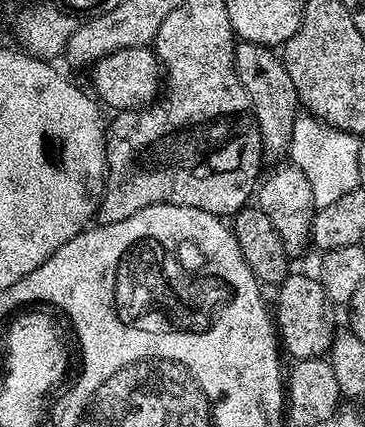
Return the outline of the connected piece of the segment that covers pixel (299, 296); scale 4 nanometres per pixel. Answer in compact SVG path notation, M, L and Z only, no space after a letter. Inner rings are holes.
M291 273L276 288L277 311L275 307L275 323L279 330L280 344L293 354L294 360L319 359L329 354L333 337L339 324L333 316L334 304L330 303L320 282L309 275Z

